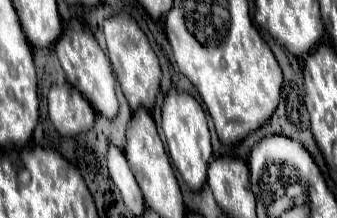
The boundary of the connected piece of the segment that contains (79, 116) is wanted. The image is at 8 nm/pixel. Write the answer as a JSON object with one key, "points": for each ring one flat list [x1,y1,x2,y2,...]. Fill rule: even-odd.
{"points":[[54,85,48,93,50,123,62,137,76,137,92,129,96,113,72,85]]}

